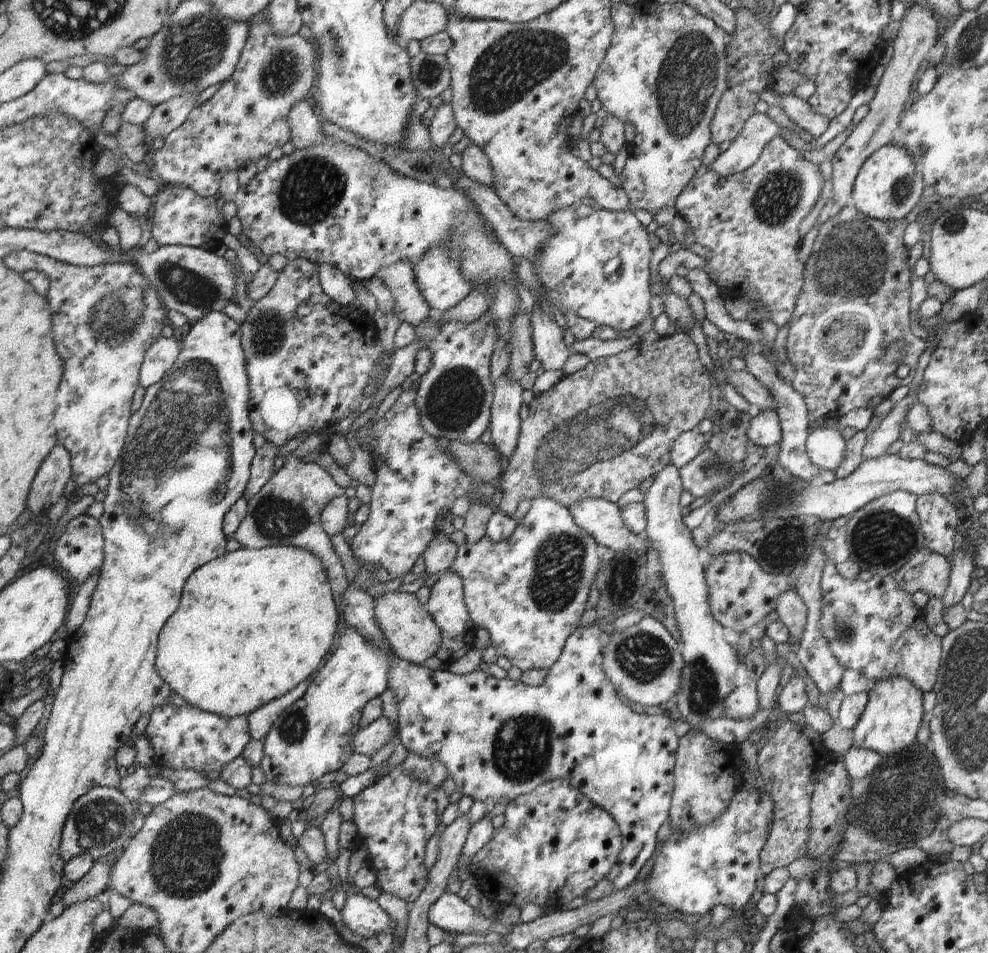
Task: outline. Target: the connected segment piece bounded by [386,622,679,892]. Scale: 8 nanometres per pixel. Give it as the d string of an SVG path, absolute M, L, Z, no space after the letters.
M595 622L592 626L588 626L588 628L582 628L578 627L570 636L568 636L568 640L566 640L566 644L564 646L564 649L562 651L562 654L560 655L560 658L558 659L558 662L554 664L554 666L551 666L548 669L548 674L546 674L546 678L544 682L541 684L541 686L537 687L531 687L530 685L525 685L522 683L522 681L515 681L511 680L508 677L505 679L496 679L495 677L492 677L490 673L481 671L478 669L477 671L473 671L471 673L465 674L465 675L457 675L452 673L451 671L445 670L445 671L433 671L432 669L428 667L424 667L422 665L412 664L408 661L404 661L402 658L396 656L394 653L392 654L392 664L390 664L390 670L388 670L388 689L391 689L394 691L394 694L396 694L396 697L399 699L398 701L398 724L397 724L397 734L398 734L398 740L409 750L409 752L414 752L414 754L418 754L418 756L422 756L422 758L428 758L428 760L438 760L438 762L442 762L444 766L446 766L446 770L448 770L448 774L450 775L450 778L454 780L455 782L455 790L456 792L460 793L461 796L468 796L468 798L472 798L472 800L481 800L482 802L485 802L485 800L492 800L494 804L498 803L509 803L514 800L514 798L518 798L518 796L522 796L526 793L532 792L534 788L540 786L542 782L546 782L546 780L554 780L554 778L560 778L560 780L568 780L570 782L570 786L573 786L574 788L578 789L578 792L582 792L586 798L590 798L594 804L597 804L600 808L603 808L615 821L616 824L618 824L619 829L621 830L622 834L622 852L618 855L618 860L616 860L616 864L614 865L614 868L610 871L610 874L608 874L607 878L612 883L612 886L614 888L613 892L618 892L618 890L622 890L622 888L628 888L632 882L638 877L638 872L644 868L644 864L652 858L652 854L656 852L656 842L658 842L658 838L656 838L656 834L658 834L658 830L660 830L660 826L664 826L666 822L668 822L668 816L670 812L670 804L672 802L672 794L674 792L674 780L675 780L675 774L674 768L676 764L676 758L677 758L677 750L679 746L679 738L676 735L676 730L674 730L674 722L669 718L666 714L657 714L656 715L665 715L665 716L646 716L645 714L636 714L636 712L632 712L630 710L630 707L622 703L622 700L618 698L616 694L615 686L610 682L610 679L606 676L606 673L604 672L602 663L603 663L603 652L601 651L600 642L598 642L598 638L600 638L600 633L603 629L599 626L598 622Z

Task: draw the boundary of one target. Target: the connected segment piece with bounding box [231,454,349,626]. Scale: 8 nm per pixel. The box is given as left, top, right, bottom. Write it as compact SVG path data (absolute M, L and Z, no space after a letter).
M292 454L286 455L283 466L270 477L266 484L263 484L262 488L252 497L252 500L247 502L248 512L231 538L238 540L244 548L260 549L268 546L294 546L304 548L308 552L314 553L314 556L318 556L318 560L321 560L322 566L326 569L341 623L346 626L342 621L342 606L340 604L342 604L342 596L346 596L346 592L348 592L349 582L345 579L343 563L334 551L329 534L326 534L320 526L319 519L324 506L333 498L344 496L344 492L345 489L338 486L335 479L325 470L322 470L318 464L306 464L306 462L302 462Z

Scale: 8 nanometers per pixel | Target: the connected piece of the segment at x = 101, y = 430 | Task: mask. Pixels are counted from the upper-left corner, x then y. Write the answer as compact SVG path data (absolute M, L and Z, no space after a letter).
M24 250L11 251L3 261L14 272L42 271L50 280L45 297L52 314L54 346L64 364L60 388L54 398L52 424L56 429L57 444L71 454L71 474L74 474L76 490L80 490L85 484L109 474L122 454L132 416L132 396L139 386L140 368L148 348L161 337L161 330L167 323L166 308L147 278L132 263L81 267Z

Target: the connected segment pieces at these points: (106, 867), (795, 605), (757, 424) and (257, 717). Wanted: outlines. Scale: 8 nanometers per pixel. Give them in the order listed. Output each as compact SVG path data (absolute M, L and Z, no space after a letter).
M106 863L94 864L90 872L75 882L75 885L68 889L61 898L65 908L72 906L72 904L78 904L78 902L92 900L94 896L104 892L108 887L110 872L111 865Z
M788 590L788 592L784 592L778 598L776 612L779 619L788 627L789 644L792 647L798 647L807 621L807 608L797 591Z
M775 410L760 411L758 415L751 418L746 436L748 436L748 440L762 448L780 444L782 431L778 413Z
M310 680L298 684L294 690L287 692L284 696L278 697L276 700L271 700L268 704L262 705L262 708L251 712L247 716L250 738L262 741L268 732L270 732L278 716L291 704L300 700L304 696L308 686L310 686Z

